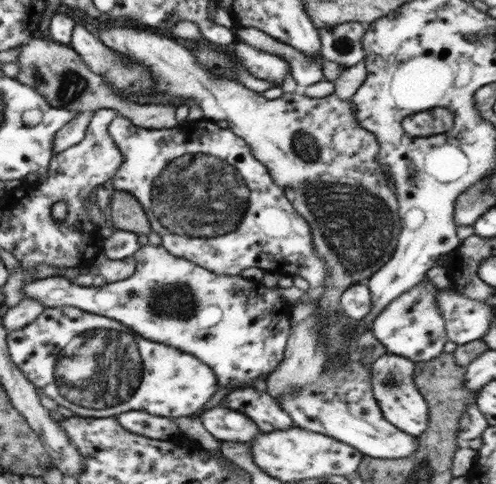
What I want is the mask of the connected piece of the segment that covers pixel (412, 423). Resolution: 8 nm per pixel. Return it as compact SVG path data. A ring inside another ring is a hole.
M392 353L377 358L372 364L372 394L383 417L396 428L409 435L420 437L428 430L428 403L414 383L416 363Z

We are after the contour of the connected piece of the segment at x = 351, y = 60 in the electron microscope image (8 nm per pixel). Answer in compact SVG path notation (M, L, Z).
M345 22L319 28L320 54L326 61L346 67L356 65L365 58L362 39L367 27L363 23Z

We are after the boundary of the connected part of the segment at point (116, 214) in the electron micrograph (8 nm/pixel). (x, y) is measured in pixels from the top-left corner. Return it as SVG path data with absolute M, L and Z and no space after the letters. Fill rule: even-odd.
M112 190L110 210L112 226L116 229L134 232L136 235L150 235L152 228L140 202L128 191Z

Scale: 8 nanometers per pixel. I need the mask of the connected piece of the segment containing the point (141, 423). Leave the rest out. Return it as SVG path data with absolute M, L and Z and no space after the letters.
M122 412L115 418L128 431L148 438L172 440L174 434L178 432L178 426L172 420L160 418L160 416L150 416L146 412Z

